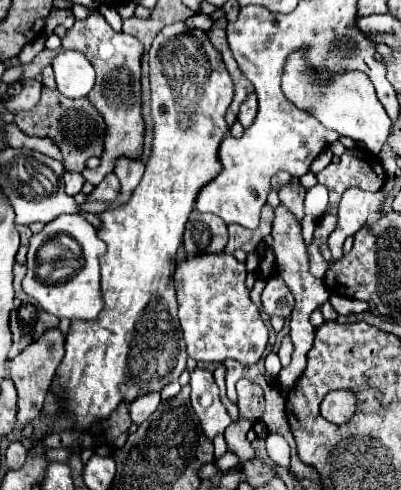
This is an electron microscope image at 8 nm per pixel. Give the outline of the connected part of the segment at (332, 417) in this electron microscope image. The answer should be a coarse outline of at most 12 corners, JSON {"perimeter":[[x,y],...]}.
{"perimeter":[[348,390],[328,393],[320,413],[344,425],[356,411],[356,395]]}

